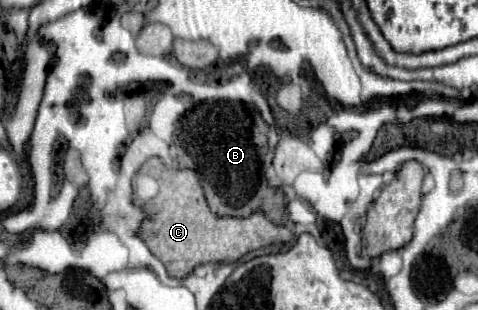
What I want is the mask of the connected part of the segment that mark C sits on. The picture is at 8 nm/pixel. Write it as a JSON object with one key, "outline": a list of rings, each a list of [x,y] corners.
{"outline":[[[158,157],[146,161],[144,169],[138,171],[138,175],[134,177],[134,199],[142,205],[142,209],[146,213],[152,215],[152,219],[144,221],[144,225],[142,225],[142,239],[148,243],[150,251],[166,265],[170,277],[182,279],[182,277],[190,275],[202,263],[238,261],[248,251],[266,247],[270,243],[286,243],[286,241],[292,239],[292,233],[286,225],[272,223],[262,211],[258,211],[250,217],[218,217],[218,215],[214,215],[210,211],[208,203],[206,203],[204,189],[200,187],[200,179],[198,179],[196,171],[192,171],[192,169],[170,169]]]}

